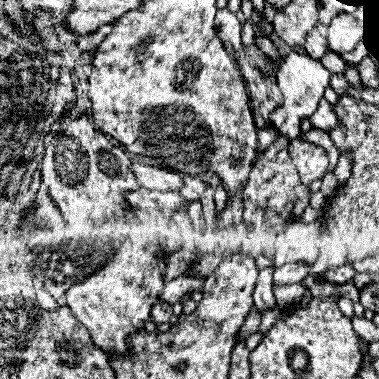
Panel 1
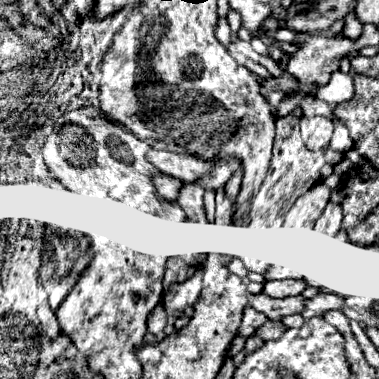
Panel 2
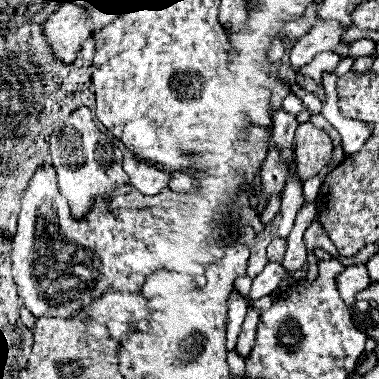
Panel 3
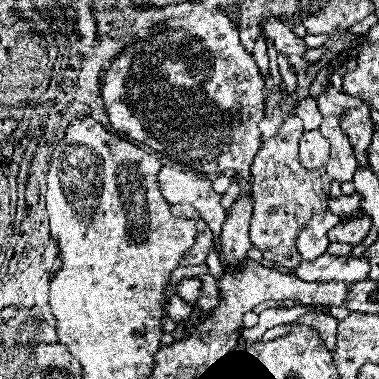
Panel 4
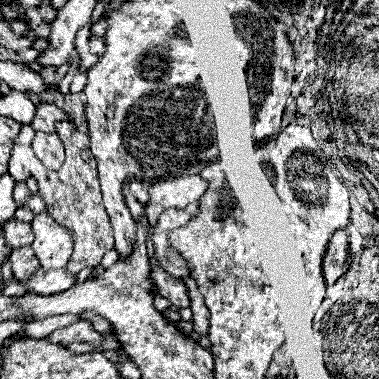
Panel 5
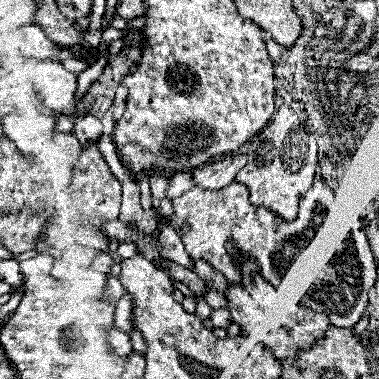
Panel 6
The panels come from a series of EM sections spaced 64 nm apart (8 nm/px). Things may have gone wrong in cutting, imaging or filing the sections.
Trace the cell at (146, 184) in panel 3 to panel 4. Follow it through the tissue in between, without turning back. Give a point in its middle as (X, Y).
(180, 187)

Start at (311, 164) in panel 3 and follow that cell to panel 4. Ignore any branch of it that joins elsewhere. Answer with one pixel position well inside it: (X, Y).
(314, 150)

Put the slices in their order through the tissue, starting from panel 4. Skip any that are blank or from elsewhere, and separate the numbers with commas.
4, 5, 2, 1, 6, 3

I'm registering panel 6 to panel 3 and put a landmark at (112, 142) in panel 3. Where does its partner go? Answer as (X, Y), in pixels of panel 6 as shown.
(259, 134)

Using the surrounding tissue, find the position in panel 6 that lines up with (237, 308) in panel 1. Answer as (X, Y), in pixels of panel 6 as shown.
(139, 309)

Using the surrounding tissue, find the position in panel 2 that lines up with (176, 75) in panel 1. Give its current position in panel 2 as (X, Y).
(182, 70)

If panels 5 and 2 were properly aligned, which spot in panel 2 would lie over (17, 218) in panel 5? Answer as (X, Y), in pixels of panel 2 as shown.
(345, 183)

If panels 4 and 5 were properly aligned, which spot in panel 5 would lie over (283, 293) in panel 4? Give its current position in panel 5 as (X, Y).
(68, 307)

